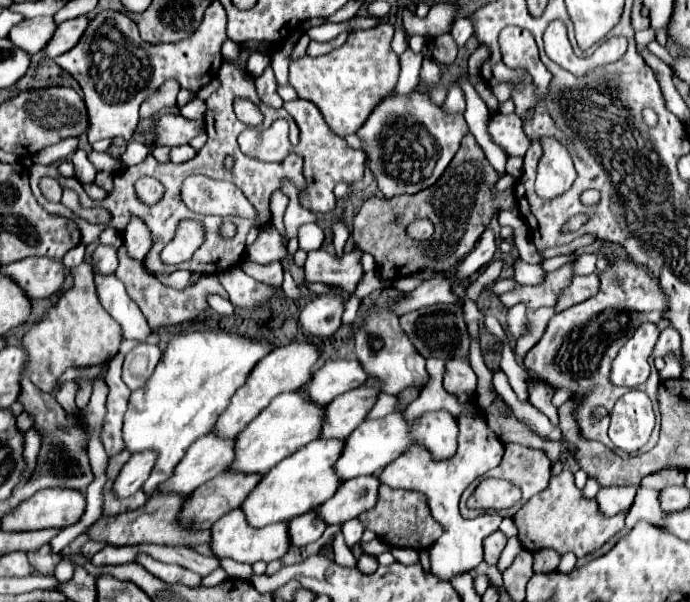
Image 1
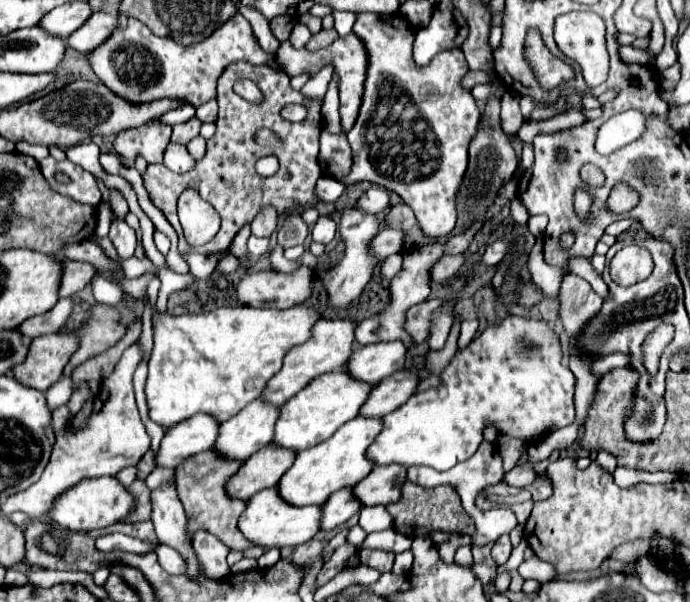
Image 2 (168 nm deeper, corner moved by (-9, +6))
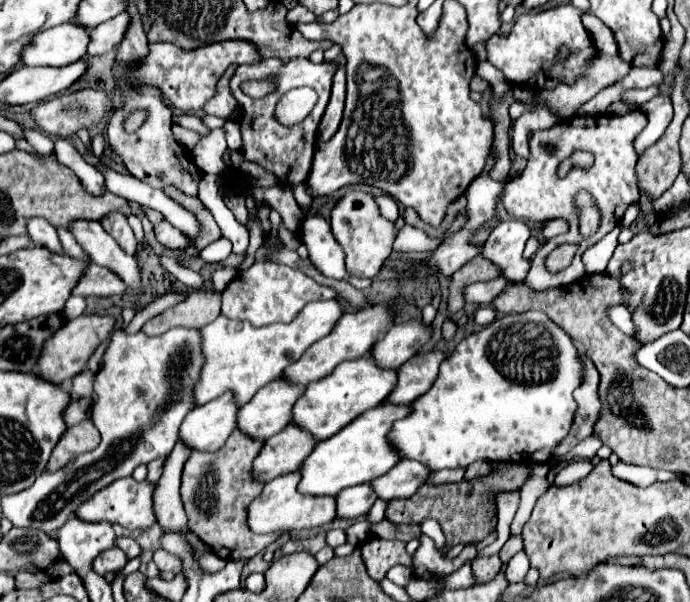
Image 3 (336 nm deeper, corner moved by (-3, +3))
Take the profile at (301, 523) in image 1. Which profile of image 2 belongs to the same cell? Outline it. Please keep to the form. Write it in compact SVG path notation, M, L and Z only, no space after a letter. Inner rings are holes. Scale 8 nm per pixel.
M341 489L339 493L333 493L321 507L321 521L319 527L321 531L331 531L337 525L345 523L349 517L353 517L355 513L359 513L361 505L359 501L353 497L351 489Z

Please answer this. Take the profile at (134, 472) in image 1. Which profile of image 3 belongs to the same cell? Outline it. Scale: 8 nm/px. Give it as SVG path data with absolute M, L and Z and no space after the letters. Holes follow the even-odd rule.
M225 392L225 396L219 396L217 400L211 400L209 404L203 404L201 408L193 408L187 418L181 424L181 440L189 444L193 450L217 450L225 444L225 440L231 436L231 432L237 428L237 400L233 400L233 392Z

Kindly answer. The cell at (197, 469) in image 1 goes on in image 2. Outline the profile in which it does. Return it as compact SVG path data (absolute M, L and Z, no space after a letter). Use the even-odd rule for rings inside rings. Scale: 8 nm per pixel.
M261 399L251 401L243 413L221 423L213 449L225 461L247 461L271 441L277 415L279 407L263 403Z

